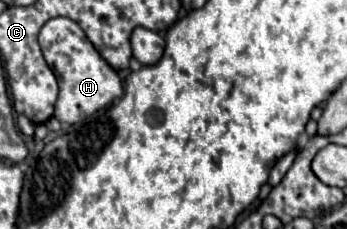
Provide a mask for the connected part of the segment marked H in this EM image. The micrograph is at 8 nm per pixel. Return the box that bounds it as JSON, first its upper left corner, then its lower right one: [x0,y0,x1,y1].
[39,18,123,124]

